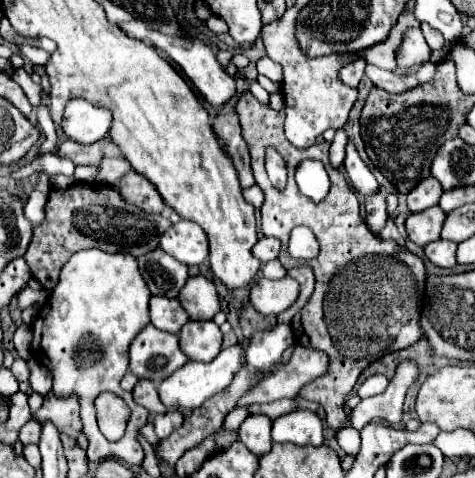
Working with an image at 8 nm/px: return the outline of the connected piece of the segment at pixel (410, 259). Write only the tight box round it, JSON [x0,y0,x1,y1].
[234,91,426,429]

